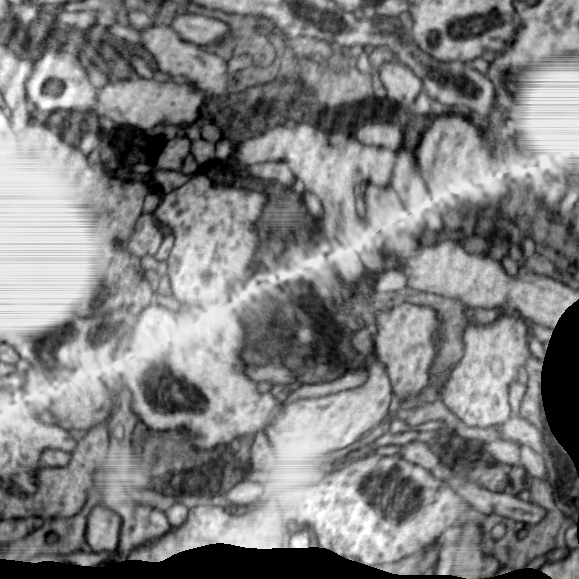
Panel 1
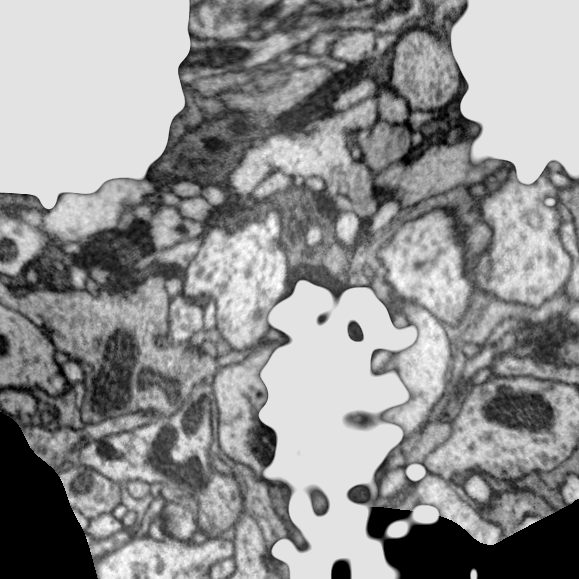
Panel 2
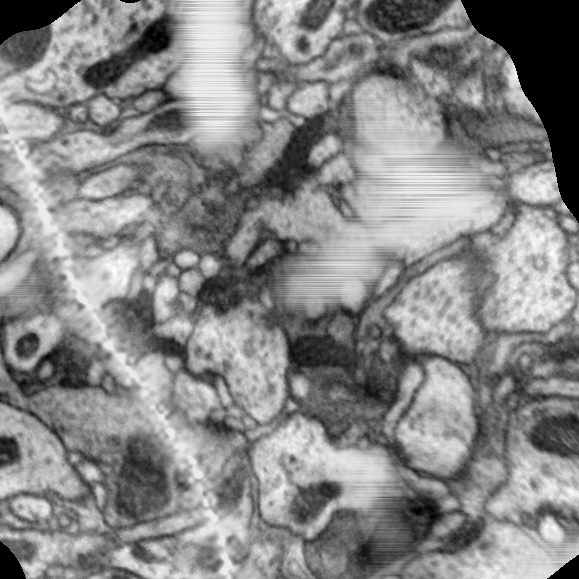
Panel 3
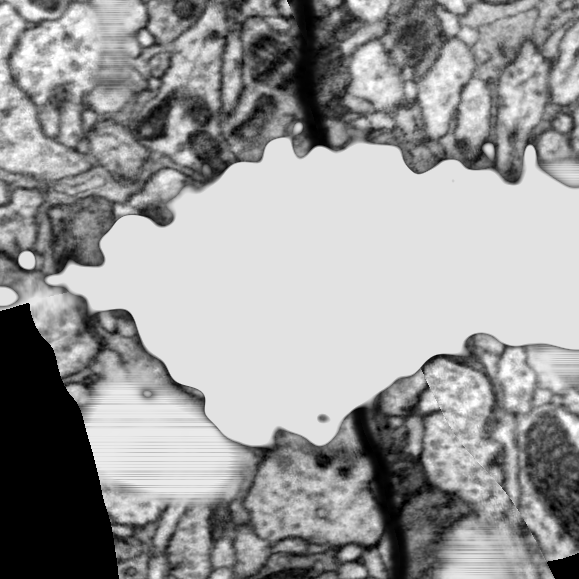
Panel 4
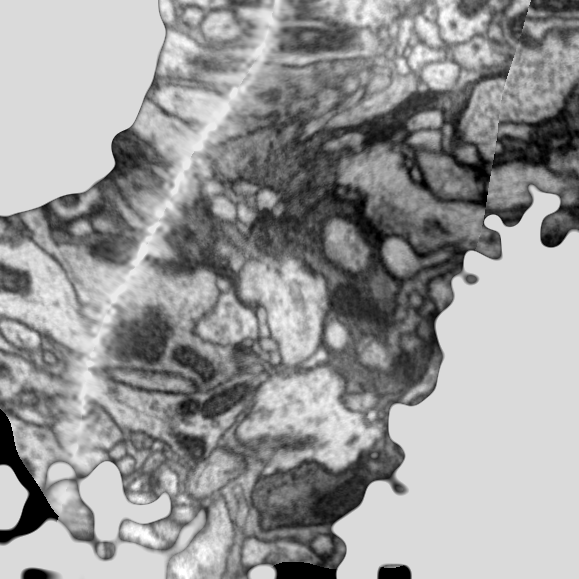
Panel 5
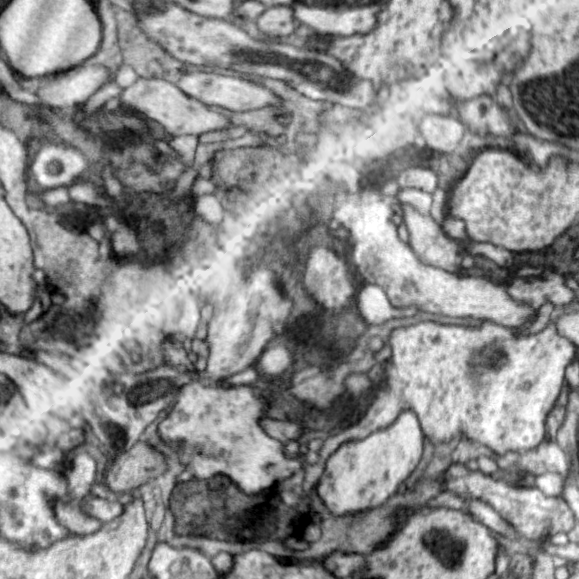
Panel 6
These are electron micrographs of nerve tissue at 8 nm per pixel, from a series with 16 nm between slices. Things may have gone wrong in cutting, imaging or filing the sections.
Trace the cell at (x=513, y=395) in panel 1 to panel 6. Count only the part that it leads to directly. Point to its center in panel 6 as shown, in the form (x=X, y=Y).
(x=556, y=417)

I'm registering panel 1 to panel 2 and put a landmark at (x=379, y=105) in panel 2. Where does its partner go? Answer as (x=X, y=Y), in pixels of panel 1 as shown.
(x=395, y=167)

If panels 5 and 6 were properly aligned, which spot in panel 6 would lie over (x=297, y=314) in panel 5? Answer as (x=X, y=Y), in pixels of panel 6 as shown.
(x=242, y=328)

